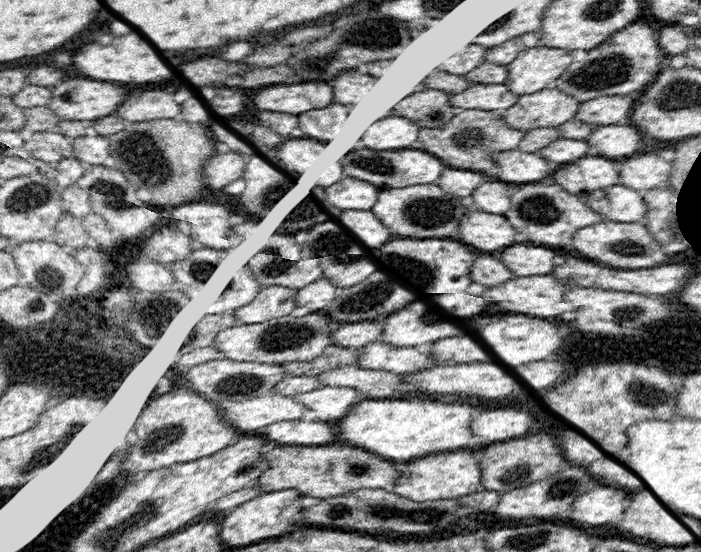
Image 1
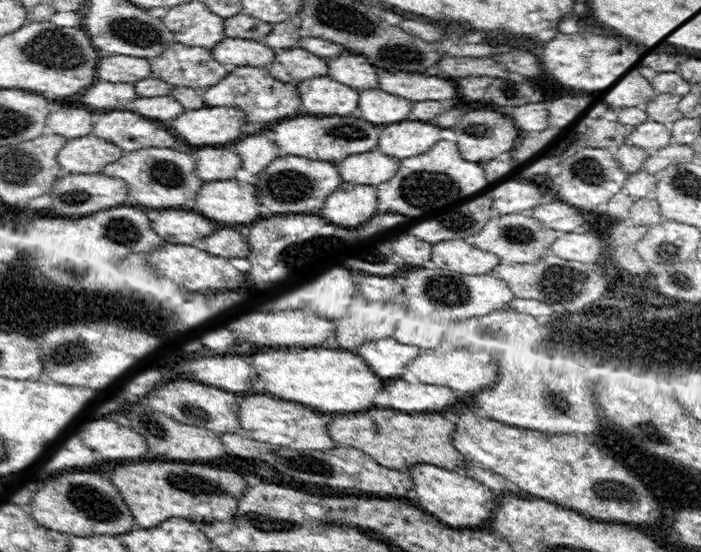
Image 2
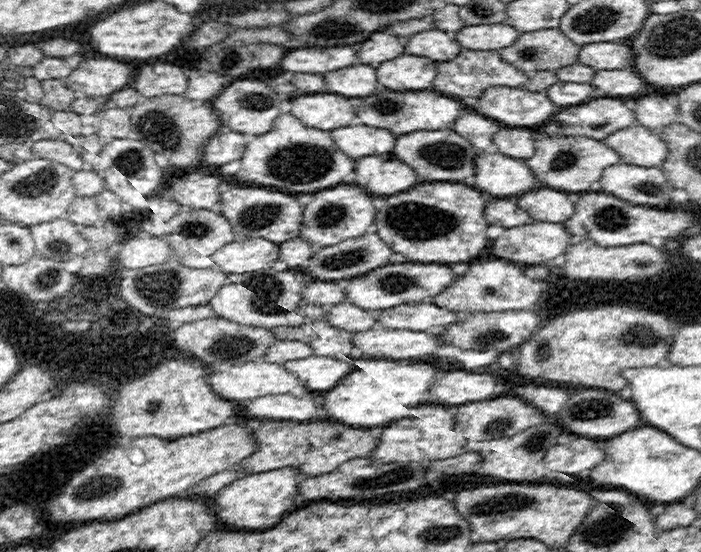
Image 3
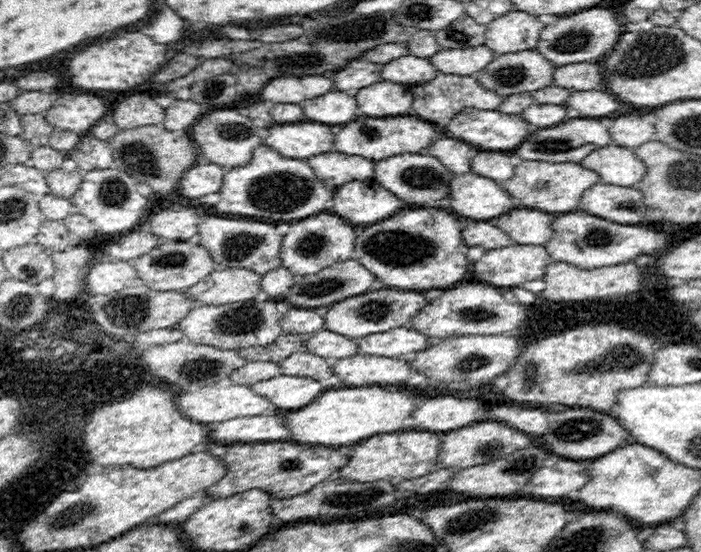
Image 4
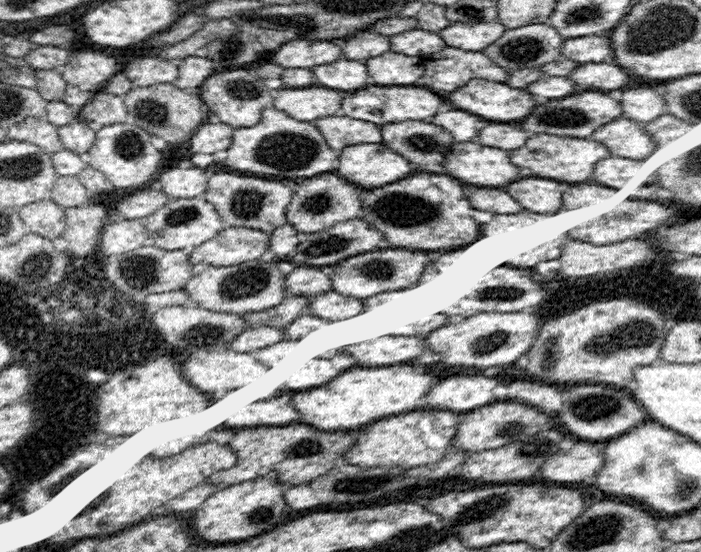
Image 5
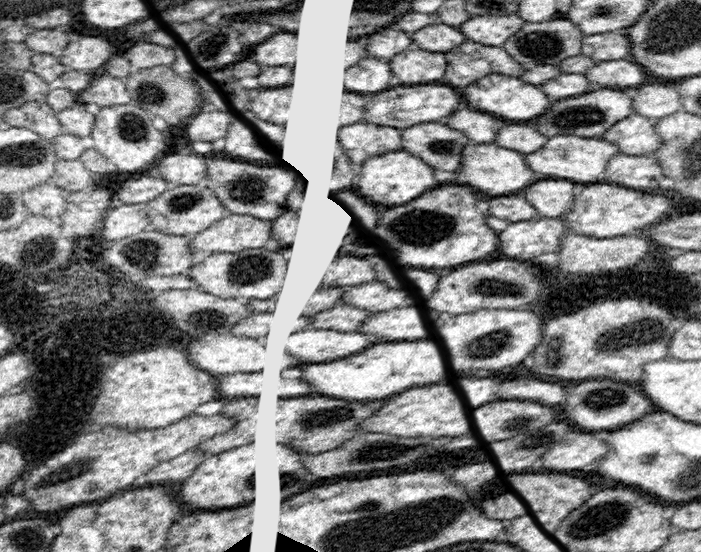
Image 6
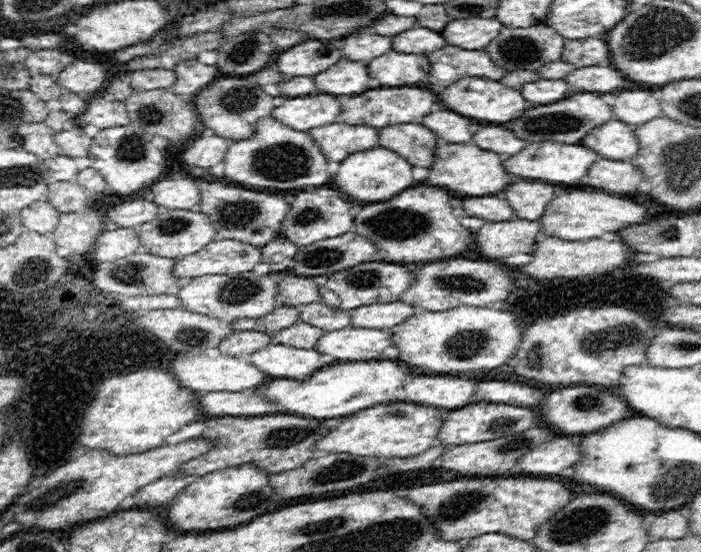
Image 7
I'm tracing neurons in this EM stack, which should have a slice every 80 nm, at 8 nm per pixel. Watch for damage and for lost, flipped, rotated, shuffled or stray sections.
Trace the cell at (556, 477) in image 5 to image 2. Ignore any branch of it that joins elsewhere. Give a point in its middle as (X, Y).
(113, 439)

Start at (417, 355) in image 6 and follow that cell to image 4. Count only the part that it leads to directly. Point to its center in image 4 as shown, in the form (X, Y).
(342, 416)

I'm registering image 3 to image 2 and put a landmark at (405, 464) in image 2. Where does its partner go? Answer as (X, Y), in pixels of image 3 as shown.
(310, 471)

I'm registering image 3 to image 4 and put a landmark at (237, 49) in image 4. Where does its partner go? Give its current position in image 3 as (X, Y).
(256, 17)

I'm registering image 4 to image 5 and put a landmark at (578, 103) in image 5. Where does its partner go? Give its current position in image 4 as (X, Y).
(562, 129)

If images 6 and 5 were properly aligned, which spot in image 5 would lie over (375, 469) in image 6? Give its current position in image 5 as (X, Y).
(344, 501)

